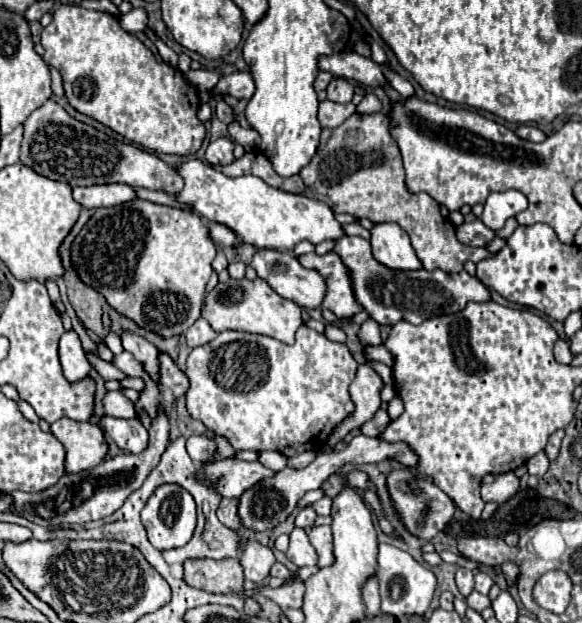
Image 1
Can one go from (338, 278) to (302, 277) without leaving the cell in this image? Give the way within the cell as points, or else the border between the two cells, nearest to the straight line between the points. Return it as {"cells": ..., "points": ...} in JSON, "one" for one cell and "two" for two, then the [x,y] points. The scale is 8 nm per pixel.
{"cells":"two","points":[[298,257],[300,264],[302,264],[304,268],[316,270],[316,272],[319,272],[326,281],[326,293],[324,294],[324,299],[321,307]]}

